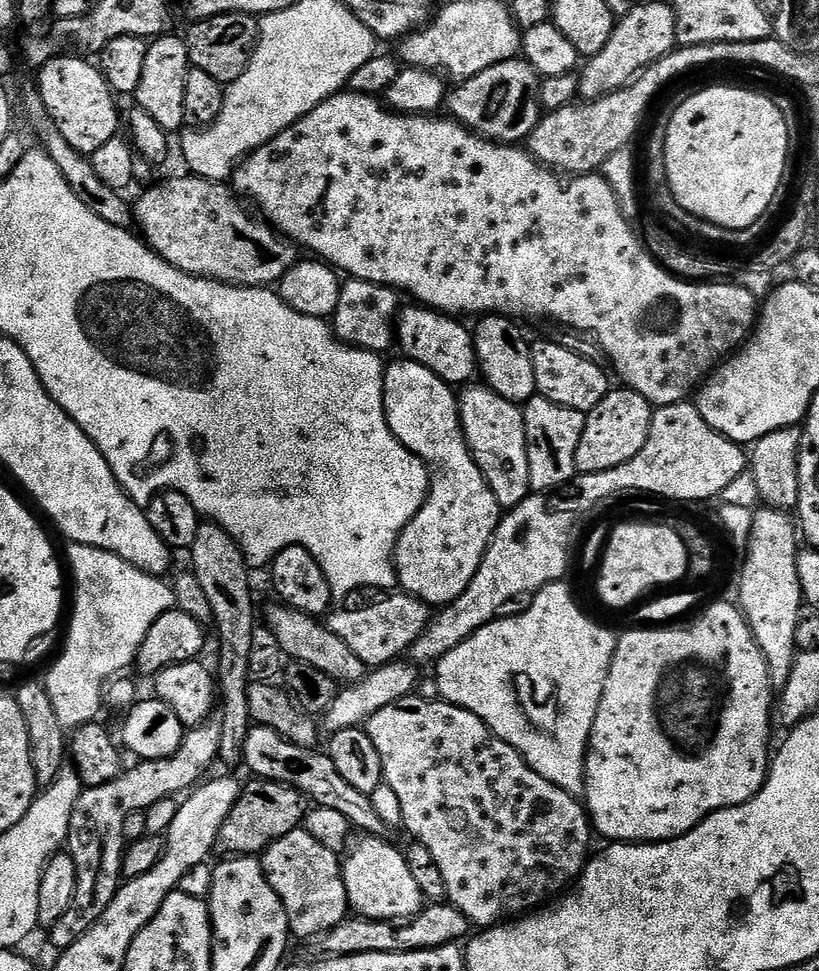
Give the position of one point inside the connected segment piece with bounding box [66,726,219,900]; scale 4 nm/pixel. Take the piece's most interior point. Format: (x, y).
(97, 817)

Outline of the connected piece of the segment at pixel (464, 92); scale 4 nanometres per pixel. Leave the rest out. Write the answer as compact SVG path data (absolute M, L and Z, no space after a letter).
M517 58L498 62L482 70L482 74L459 81L455 85L457 88L447 93L447 115L488 140L510 145L524 142L542 115L542 107L537 100L537 85L536 71L528 65L527 60Z

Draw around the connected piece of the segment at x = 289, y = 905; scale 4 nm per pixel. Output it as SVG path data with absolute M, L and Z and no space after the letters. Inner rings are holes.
M297 826L292 831L279 836L262 853L264 877L270 882L274 894L282 902L288 919L288 930L293 937L315 937L321 930L327 929L337 920L349 915L346 886L338 863L337 853L322 846L303 827Z

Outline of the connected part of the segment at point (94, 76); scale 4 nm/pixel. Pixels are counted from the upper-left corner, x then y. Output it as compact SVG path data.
M57 54L50 60L43 61L39 69L38 87L40 97L58 130L62 130L62 138L74 146L74 150L91 154L107 140L117 139L122 128L122 118L117 112L114 93L104 81L103 74L95 63L87 64L79 55L63 56Z

